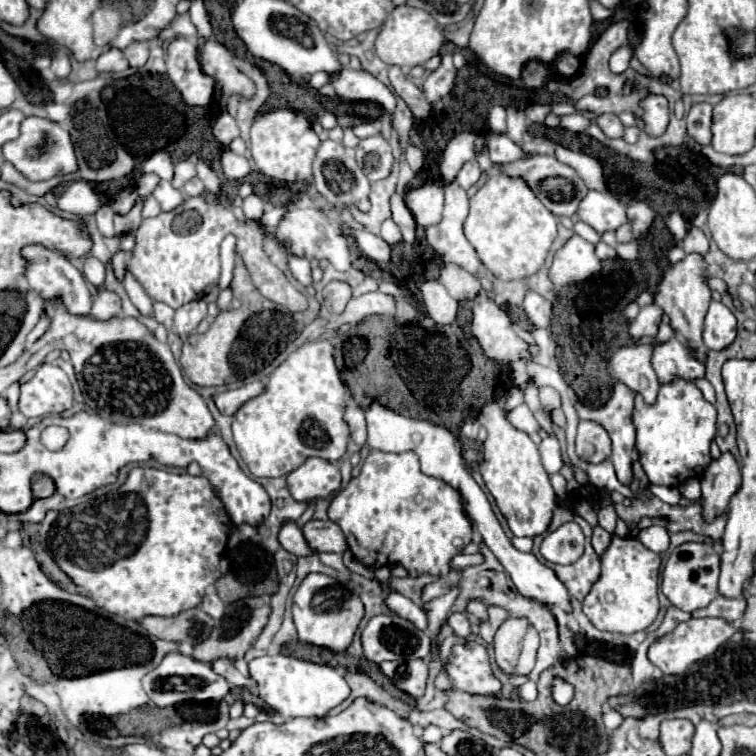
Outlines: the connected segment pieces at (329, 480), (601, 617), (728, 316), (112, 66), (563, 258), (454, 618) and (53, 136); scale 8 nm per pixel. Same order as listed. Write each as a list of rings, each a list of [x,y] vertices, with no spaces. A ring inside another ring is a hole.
[[[307,458],[303,466],[287,476],[289,492],[299,502],[327,498],[341,486],[339,468],[323,458]]]
[[[611,534],[609,548],[601,554],[601,576],[583,600],[583,612],[599,630],[633,634],[651,626],[659,614],[659,568],[657,552],[645,548],[637,538],[619,538]]]
[[[711,302],[705,328],[703,328],[703,342],[709,350],[723,350],[727,348],[737,336],[737,318],[723,302]]]
[[[111,48],[97,58],[97,70],[99,72],[121,72],[127,68],[129,68],[129,64],[123,58],[123,52],[117,48]]]
[[[573,234],[569,242],[555,254],[549,268],[549,280],[555,286],[575,286],[589,280],[601,270],[601,260],[595,256],[595,246]]]
[[[455,612],[455,614],[451,614],[449,616],[449,620],[447,620],[447,624],[453,628],[453,632],[457,634],[457,636],[469,636],[471,634],[471,624],[469,624],[469,620],[467,620],[467,616],[465,614],[461,614],[461,612]]]
[[[29,116],[23,120],[21,136],[3,146],[3,158],[11,162],[29,180],[51,180],[61,174],[77,172],[79,168],[77,156],[73,154],[71,134],[63,130],[57,122],[51,122],[47,118],[37,118],[37,116]]]

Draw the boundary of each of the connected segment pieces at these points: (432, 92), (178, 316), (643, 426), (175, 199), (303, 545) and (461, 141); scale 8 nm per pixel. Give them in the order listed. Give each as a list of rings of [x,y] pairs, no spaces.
[[[443,56],[441,58],[441,66],[429,74],[429,78],[425,80],[425,96],[429,102],[437,102],[441,98],[447,98],[451,94],[453,88],[453,80],[455,80],[455,66],[451,56]]]
[[[193,300],[185,306],[181,306],[175,312],[175,330],[179,336],[187,336],[193,328],[197,328],[197,324],[207,316],[207,302],[201,300]]]
[[[673,378],[661,384],[655,404],[647,404],[639,394],[635,396],[633,426],[637,430],[635,448],[639,450],[639,462],[651,484],[679,486],[687,478],[705,472],[711,462],[709,444],[715,436],[717,412],[711,402],[707,402],[701,390],[683,378]]]
[[[165,180],[157,184],[157,188],[155,188],[153,196],[159,200],[159,204],[161,204],[163,212],[171,212],[171,210],[179,208],[179,206],[185,202],[183,192],[181,192],[181,190],[177,190],[171,182],[165,182]]]
[[[285,522],[279,530],[279,544],[295,554],[295,556],[305,556],[305,554],[311,554],[309,550],[309,544],[305,542],[303,534],[301,534],[301,528],[295,524],[295,522]]]
[[[457,134],[449,140],[449,144],[443,150],[443,158],[439,164],[439,174],[443,176],[443,180],[449,184],[455,180],[455,176],[459,174],[461,166],[465,162],[469,162],[475,154],[475,134]]]

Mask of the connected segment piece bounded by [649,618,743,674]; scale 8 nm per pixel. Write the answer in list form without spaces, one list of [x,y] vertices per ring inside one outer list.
[[[691,618],[687,622],[681,622],[673,632],[669,632],[659,642],[655,642],[649,648],[649,660],[655,666],[659,666],[665,674],[683,674],[693,662],[711,656],[713,652],[717,652],[719,646],[723,646],[727,640],[731,640],[739,632],[743,630],[733,628],[723,618]]]

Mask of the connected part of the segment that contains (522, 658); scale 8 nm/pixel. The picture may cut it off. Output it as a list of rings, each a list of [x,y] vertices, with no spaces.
[[[507,618],[495,634],[495,660],[503,674],[529,676],[539,648],[537,630],[525,618]]]

